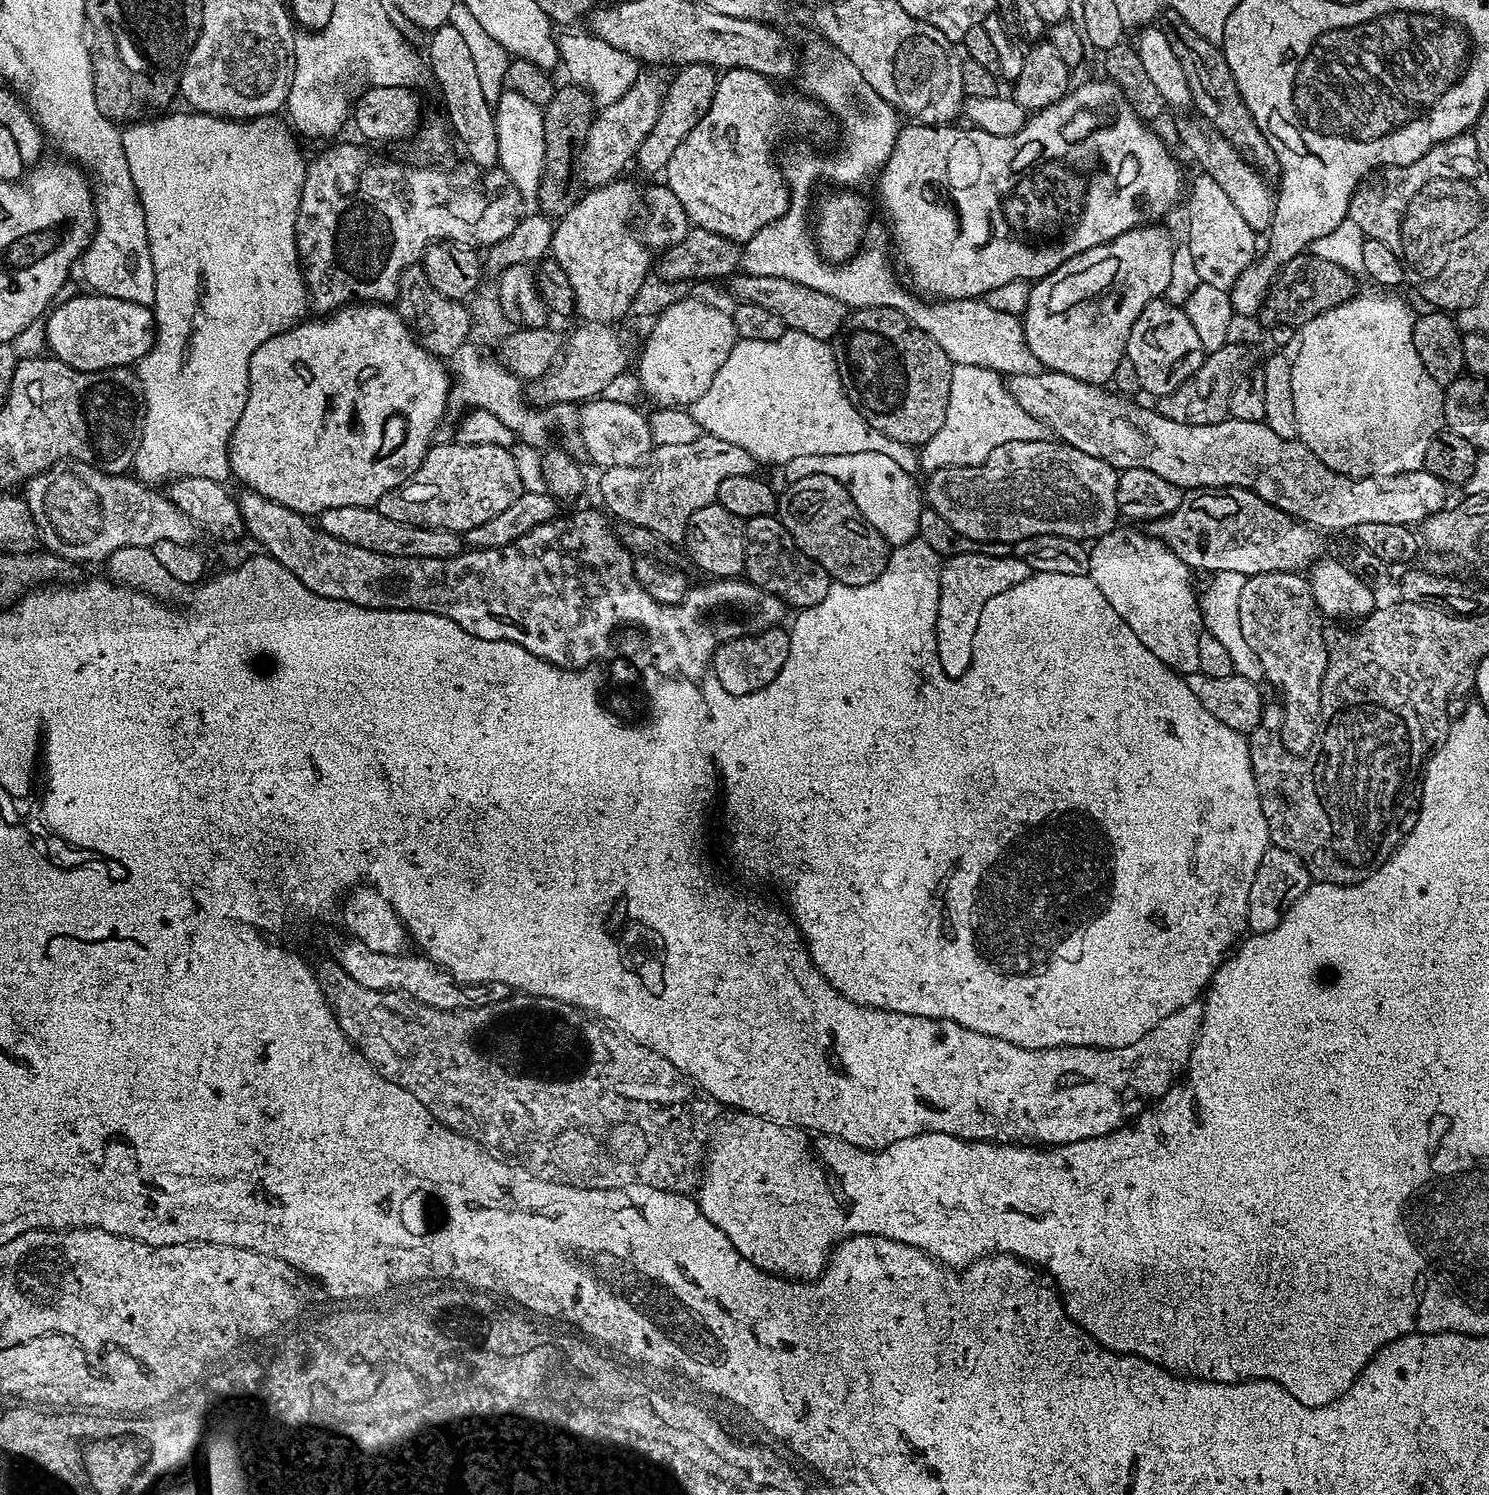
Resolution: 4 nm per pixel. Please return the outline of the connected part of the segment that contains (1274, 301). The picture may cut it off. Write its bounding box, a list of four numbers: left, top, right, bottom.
[1258,255,1357,326]

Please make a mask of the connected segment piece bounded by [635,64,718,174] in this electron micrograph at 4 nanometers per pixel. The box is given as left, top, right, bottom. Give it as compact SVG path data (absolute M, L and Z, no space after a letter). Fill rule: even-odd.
M685 64L677 72L680 73L673 78L672 84L670 80L667 85L664 105L658 114L658 122L654 124L654 130L650 130L650 134L646 136L646 142L642 142L635 158L635 163L640 164L644 172L663 173L674 150L682 146L686 134L690 134L690 130L694 130L694 126L698 126L700 119L710 110L716 93L718 72L708 64Z

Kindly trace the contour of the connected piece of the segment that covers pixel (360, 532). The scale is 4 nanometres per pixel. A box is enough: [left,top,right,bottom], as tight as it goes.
[318,506,462,558]

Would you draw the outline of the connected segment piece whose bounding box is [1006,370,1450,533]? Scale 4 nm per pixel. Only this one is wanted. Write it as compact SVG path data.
M1042 370L1038 374L1018 374L1011 377L1007 381L1006 387L1008 392L1018 402L1018 406L1022 406L1022 410L1026 410L1026 414L1030 414L1034 418L1038 418L1047 426L1049 433L1057 441L1068 444L1071 448L1082 450L1082 454L1090 454L1090 458L1102 458L1102 462L1106 462L1111 468L1123 470L1125 468L1141 468L1142 470L1154 470L1154 474L1158 474L1158 478L1166 478L1166 482L1170 482L1175 488L1181 490L1215 490L1217 488L1245 488L1254 494L1258 494L1258 498L1262 498L1266 502L1270 502L1275 508L1281 508L1286 514L1295 516L1297 520L1302 520L1306 524L1321 530L1327 530L1329 533L1340 532L1343 528L1354 530L1358 526L1362 526L1362 522L1391 522L1392 525L1406 524L1409 526L1423 525L1429 516L1433 516L1436 512L1445 511L1449 507L1448 500L1449 485L1445 484L1442 478L1438 478L1434 474L1425 472L1423 468L1407 472L1406 474L1398 474L1397 476L1347 476L1346 474L1338 474L1338 470L1330 470L1330 466L1326 466L1326 462L1322 462L1322 458L1318 458L1318 454L1314 454L1314 450L1310 450L1298 438L1295 440L1287 440L1286 438L1278 438L1278 434L1274 434L1274 430L1270 430L1270 426L1260 421L1240 421L1233 418L1223 420L1217 424L1207 424L1206 426L1194 426L1193 424L1183 424L1182 422L1174 422L1170 418L1166 418L1158 410L1152 412L1148 408L1139 408L1129 397L1123 394L1117 394L1115 391L1109 390L1107 387L1099 384L1087 384L1078 378L1070 378L1070 374L1062 374L1061 372L1050 372Z

